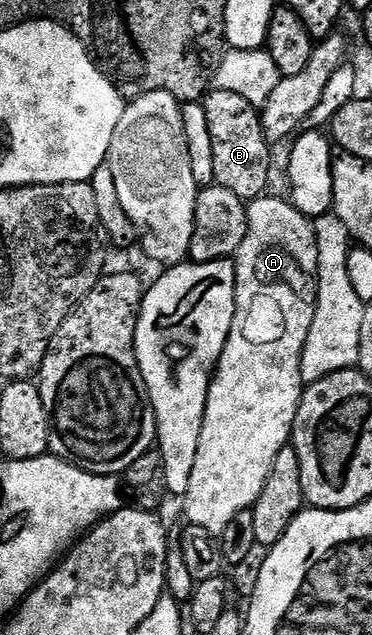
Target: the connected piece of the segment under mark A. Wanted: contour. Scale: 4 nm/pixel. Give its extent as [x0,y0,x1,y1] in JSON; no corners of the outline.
[184,194,318,537]

